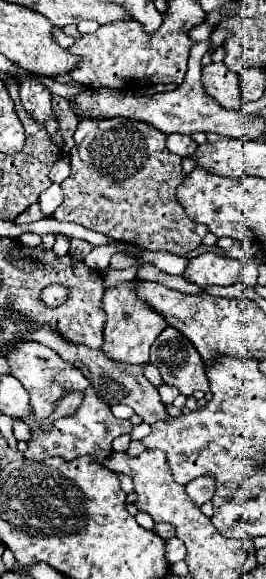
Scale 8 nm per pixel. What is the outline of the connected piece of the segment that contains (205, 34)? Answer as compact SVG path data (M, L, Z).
M201 23L201 25L197 25L197 27L193 27L193 29L189 31L189 36L195 42L199 42L209 39L211 33L213 33L213 29L209 27L209 23Z

